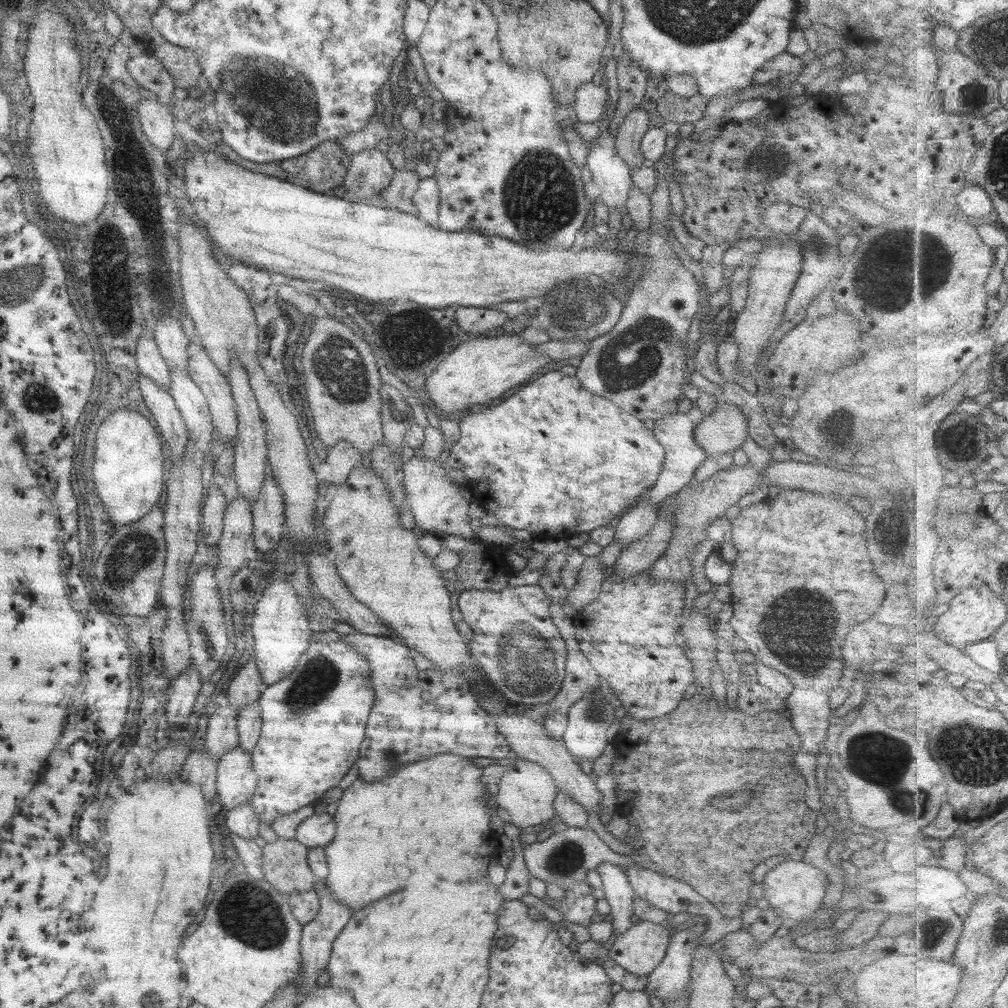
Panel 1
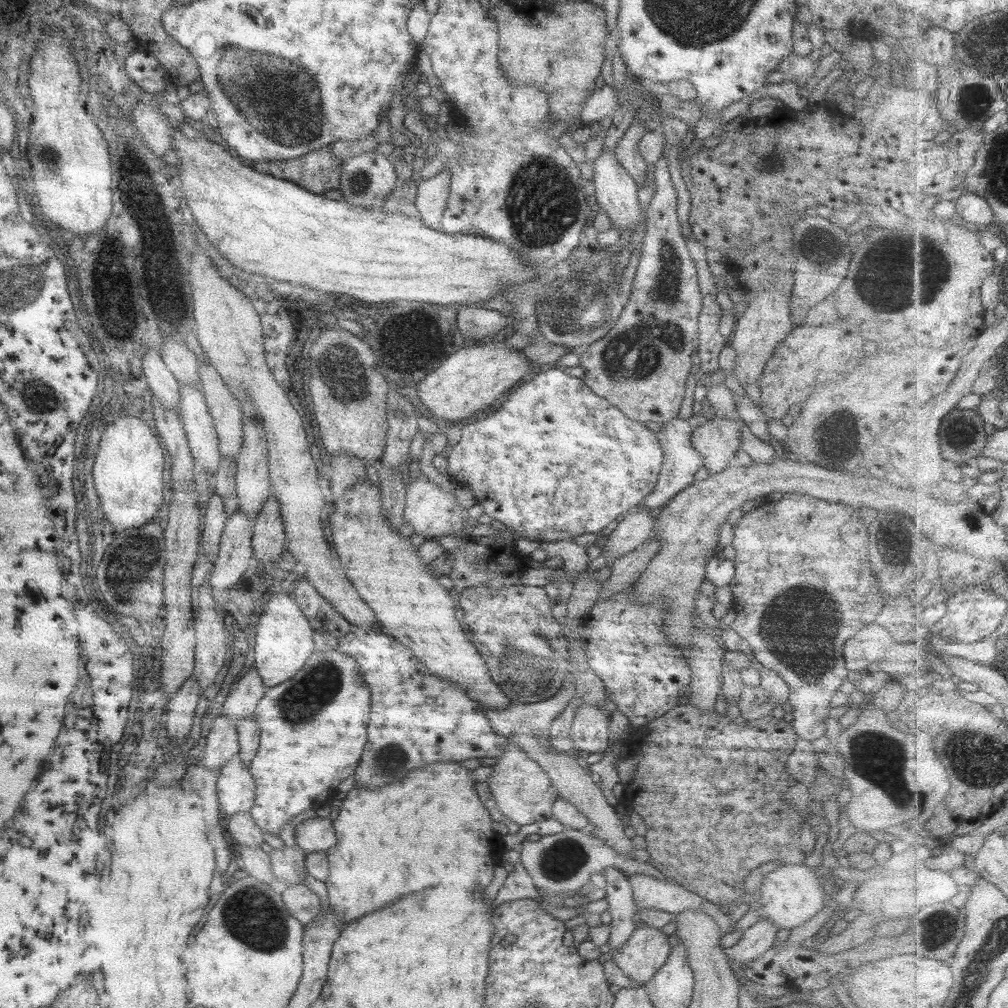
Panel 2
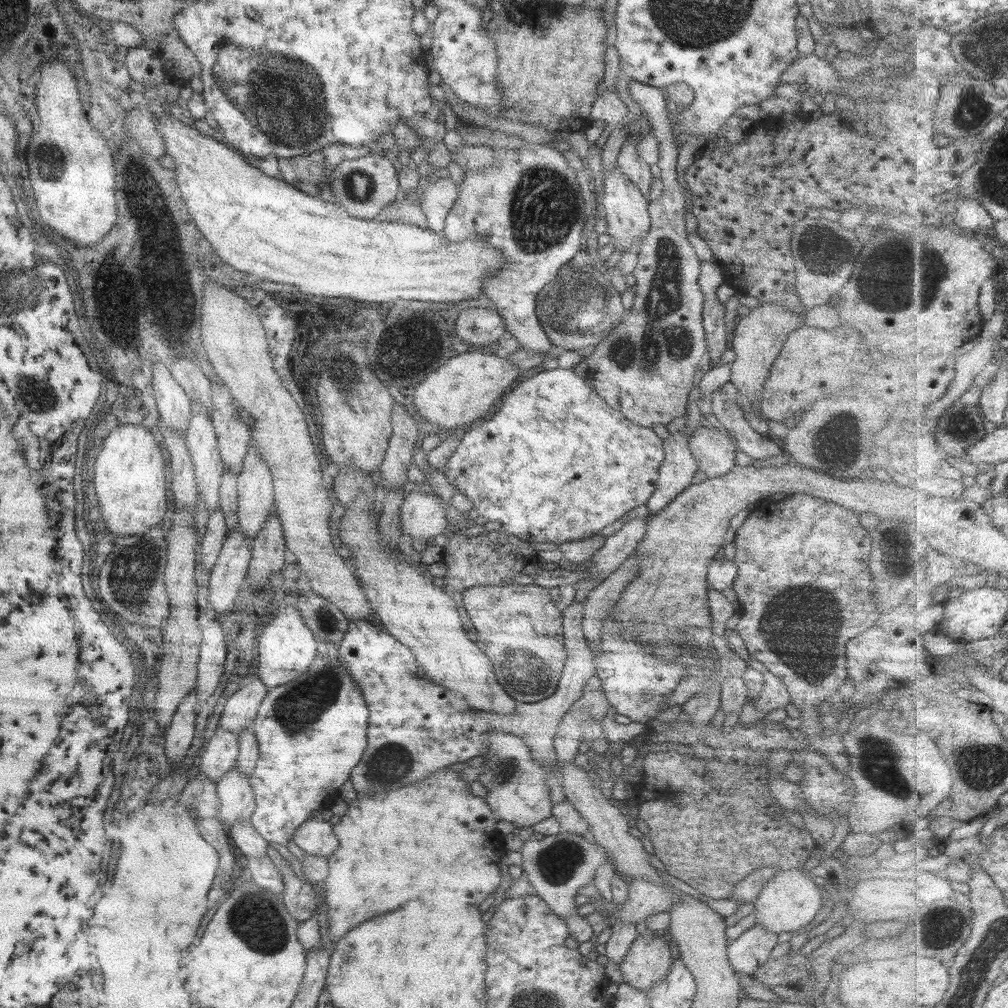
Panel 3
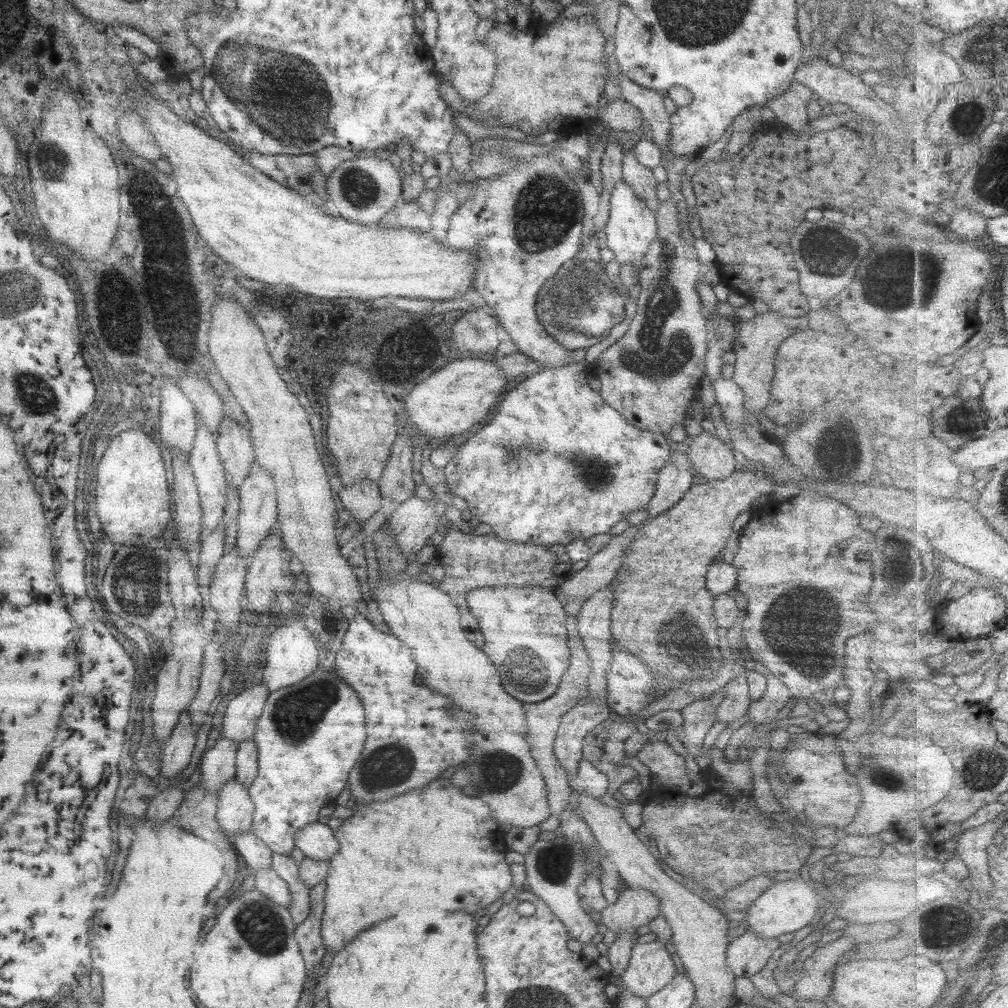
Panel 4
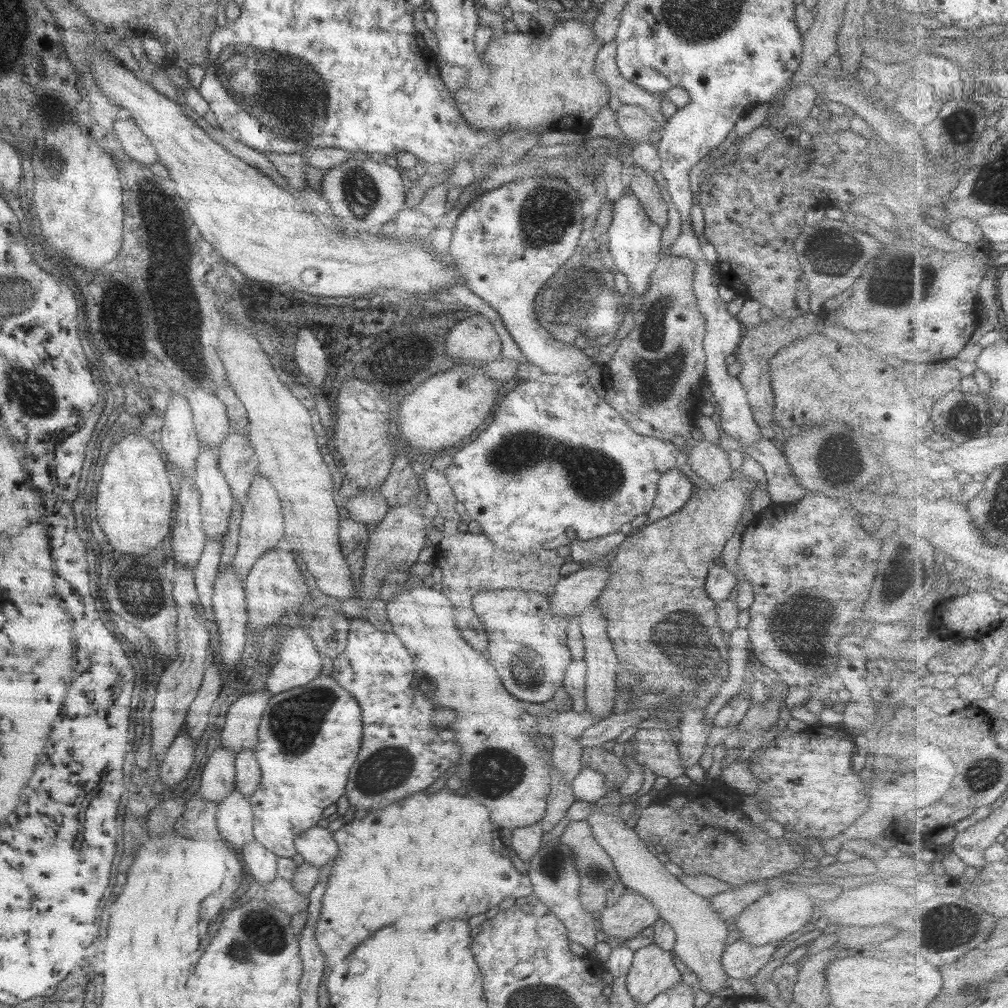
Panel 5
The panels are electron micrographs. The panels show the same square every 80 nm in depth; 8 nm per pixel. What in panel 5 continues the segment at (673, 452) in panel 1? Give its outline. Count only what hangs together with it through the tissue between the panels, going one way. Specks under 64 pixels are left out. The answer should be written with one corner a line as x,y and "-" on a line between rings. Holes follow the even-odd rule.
676,468
660,474
652,509
647,512
648,523
665,518
685,506
695,486

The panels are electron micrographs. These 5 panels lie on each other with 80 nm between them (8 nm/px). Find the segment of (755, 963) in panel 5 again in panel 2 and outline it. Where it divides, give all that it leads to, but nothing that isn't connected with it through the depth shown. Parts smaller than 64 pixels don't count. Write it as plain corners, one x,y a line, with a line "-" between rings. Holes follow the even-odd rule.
759,917
755,924
743,931
735,944
724,948
724,953
735,964
746,965
749,961
762,956
776,941
775,934
777,934
777,928
773,922

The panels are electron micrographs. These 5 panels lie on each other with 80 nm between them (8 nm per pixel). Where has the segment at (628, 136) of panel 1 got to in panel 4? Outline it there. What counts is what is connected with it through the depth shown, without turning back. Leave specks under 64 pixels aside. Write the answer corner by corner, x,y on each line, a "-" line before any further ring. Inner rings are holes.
625,151
621,159
622,182
624,182
635,196
638,196
646,207
653,213
660,200
656,195
656,181
651,175
651,169
639,164
632,155
632,151

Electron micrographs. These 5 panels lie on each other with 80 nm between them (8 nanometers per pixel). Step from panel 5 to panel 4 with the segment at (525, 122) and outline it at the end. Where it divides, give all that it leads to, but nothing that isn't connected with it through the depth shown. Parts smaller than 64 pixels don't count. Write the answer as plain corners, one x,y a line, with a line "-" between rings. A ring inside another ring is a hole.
591,11
572,19
560,14
545,28
539,28
539,22
535,22
533,30
517,30
513,25
507,26
494,21
483,43
495,57
495,70
489,92
481,100
469,102
459,97
459,93
449,83
441,82
438,93
444,104
457,112
464,112
464,108
470,108
470,112
475,114
471,119
475,122
482,123
482,120
486,120
489,126
517,128
528,137
539,136
544,132
586,132
596,116
599,97
603,94
605,86
607,68
602,56
605,39
601,36

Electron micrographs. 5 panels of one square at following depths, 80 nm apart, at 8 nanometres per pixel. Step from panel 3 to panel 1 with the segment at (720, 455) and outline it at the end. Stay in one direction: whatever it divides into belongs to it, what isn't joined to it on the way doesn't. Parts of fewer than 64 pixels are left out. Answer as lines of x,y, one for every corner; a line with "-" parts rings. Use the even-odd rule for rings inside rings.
717,403
712,413
705,415
695,426
693,441
706,456
717,458
720,454
731,454
739,449
747,438
746,430
746,418
736,406

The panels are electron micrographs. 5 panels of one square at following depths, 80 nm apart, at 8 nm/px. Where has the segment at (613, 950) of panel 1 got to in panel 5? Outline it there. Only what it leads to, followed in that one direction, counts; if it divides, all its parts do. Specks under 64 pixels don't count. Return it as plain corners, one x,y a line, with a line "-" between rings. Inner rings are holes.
649,944
633,951
625,984
629,996
638,1004
647,1004
657,993
679,982
681,975
671,961
672,953

